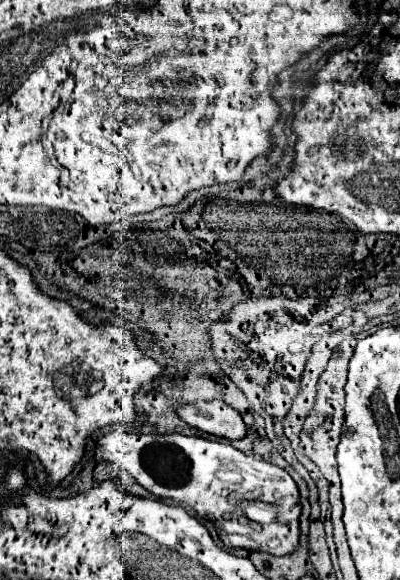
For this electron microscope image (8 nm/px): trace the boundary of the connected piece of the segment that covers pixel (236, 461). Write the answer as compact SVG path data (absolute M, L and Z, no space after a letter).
M115 431L113 437L111 437L111 443L109 443L109 451L111 451L111 455L113 455L113 461L115 461L121 469L125 469L125 471L127 471L141 487L145 487L149 493L153 493L153 495L157 495L157 497L163 497L163 499L173 499L173 501L177 501L177 503L181 503L181 505L187 505L187 507L191 507L199 517L205 517L205 519L211 519L211 517L213 517L216 521L212 522L217 524L215 527L217 527L219 531L221 531L221 529L227 531L227 527L229 527L229 521L218 523L218 521L224 519L221 513L223 513L223 511L225 511L225 513L233 513L233 509L237 509L239 503L245 501L245 499L249 499L249 501L265 501L265 503L277 505L277 507L279 507L279 511L277 511L277 521L281 523L281 539L275 537L273 541L269 541L269 545L263 545L263 551L267 551L267 553L271 553L271 555L289 555L289 553L295 549L295 545L297 545L297 541L299 541L299 513L301 513L299 489L297 489L297 483L291 479L291 475L289 475L287 471L279 469L277 465L271 465L271 463L267 463L267 461L261 461L261 459L255 459L255 457L251 457L251 455L245 455L243 451L231 447L229 443L209 441L209 439L203 439L203 437L185 437L185 435L181 435L181 433L169 433L169 435L137 435L137 433Z

